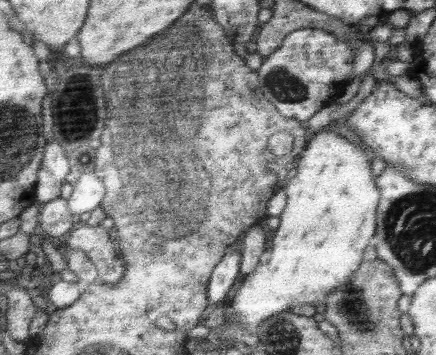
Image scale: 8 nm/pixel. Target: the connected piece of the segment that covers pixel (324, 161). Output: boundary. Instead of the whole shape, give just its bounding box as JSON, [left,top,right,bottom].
[232,128,380,333]

